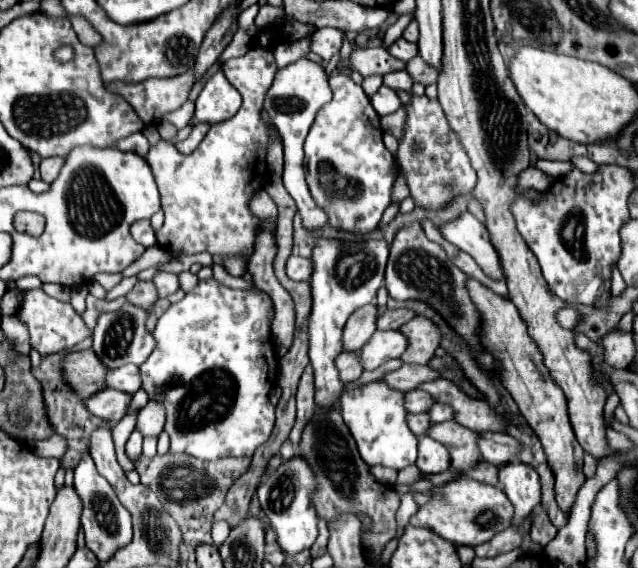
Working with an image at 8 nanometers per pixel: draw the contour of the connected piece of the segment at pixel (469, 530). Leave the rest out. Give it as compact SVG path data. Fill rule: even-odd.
M462 475L454 481L432 487L430 501L420 505L418 513L410 517L410 525L430 529L442 539L452 541L456 545L476 547L480 543L490 541L496 533L508 529L512 515L514 515L512 503L508 501L500 487L492 487Z

